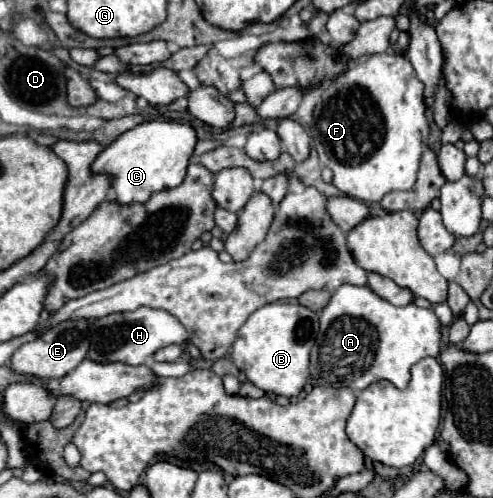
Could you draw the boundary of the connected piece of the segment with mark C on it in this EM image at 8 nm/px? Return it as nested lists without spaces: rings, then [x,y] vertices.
[[[149,120],[143,122],[125,134],[121,134],[113,144],[109,144],[93,162],[93,172],[107,172],[113,176],[113,194],[117,202],[147,202],[153,192],[179,186],[191,162],[191,156],[197,146],[197,132],[189,124],[167,122],[167,120]]]

